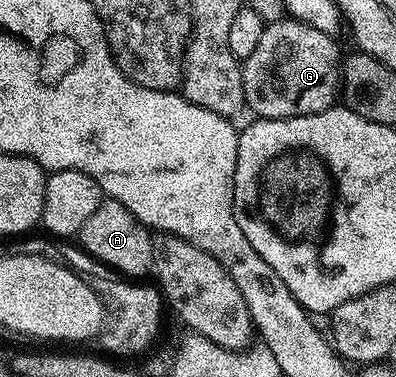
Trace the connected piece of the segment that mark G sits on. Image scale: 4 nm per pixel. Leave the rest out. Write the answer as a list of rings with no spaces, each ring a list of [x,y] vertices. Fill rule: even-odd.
[[[285,19],[265,24],[258,47],[254,47],[254,52],[242,62],[245,106],[249,110],[252,108],[260,119],[305,117],[333,108],[338,101],[342,52],[332,41],[335,41],[333,34],[314,31],[314,27],[301,21]]]

